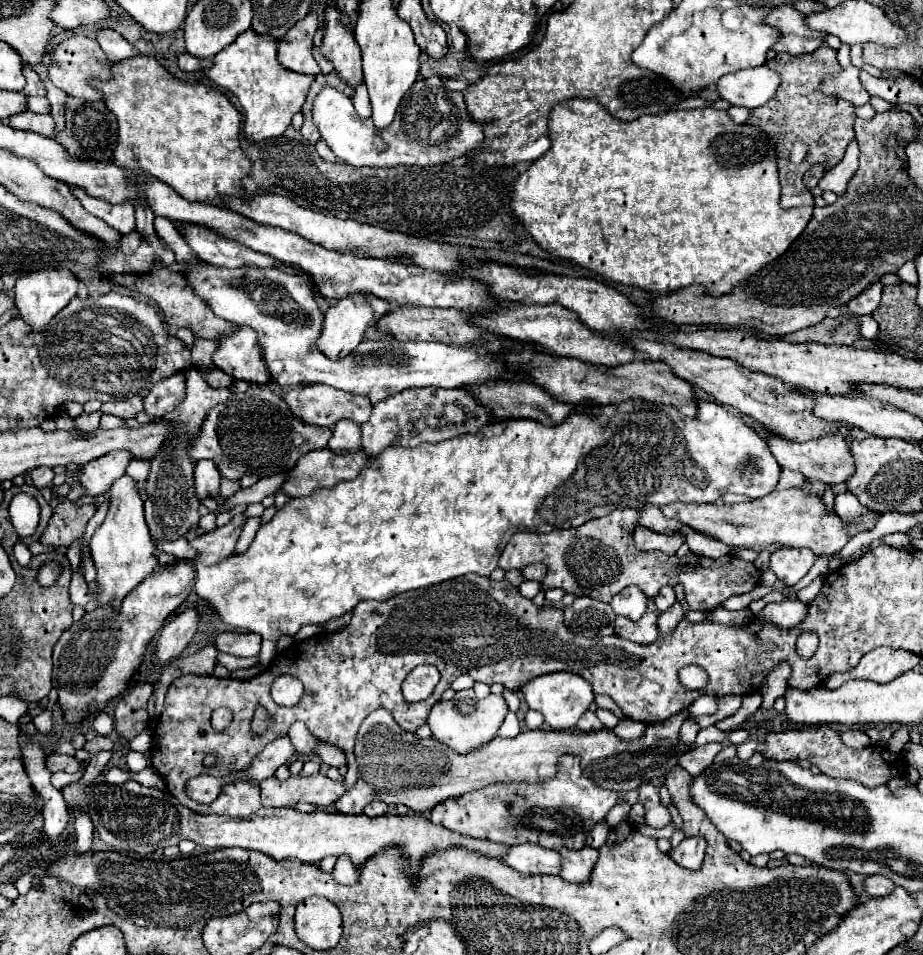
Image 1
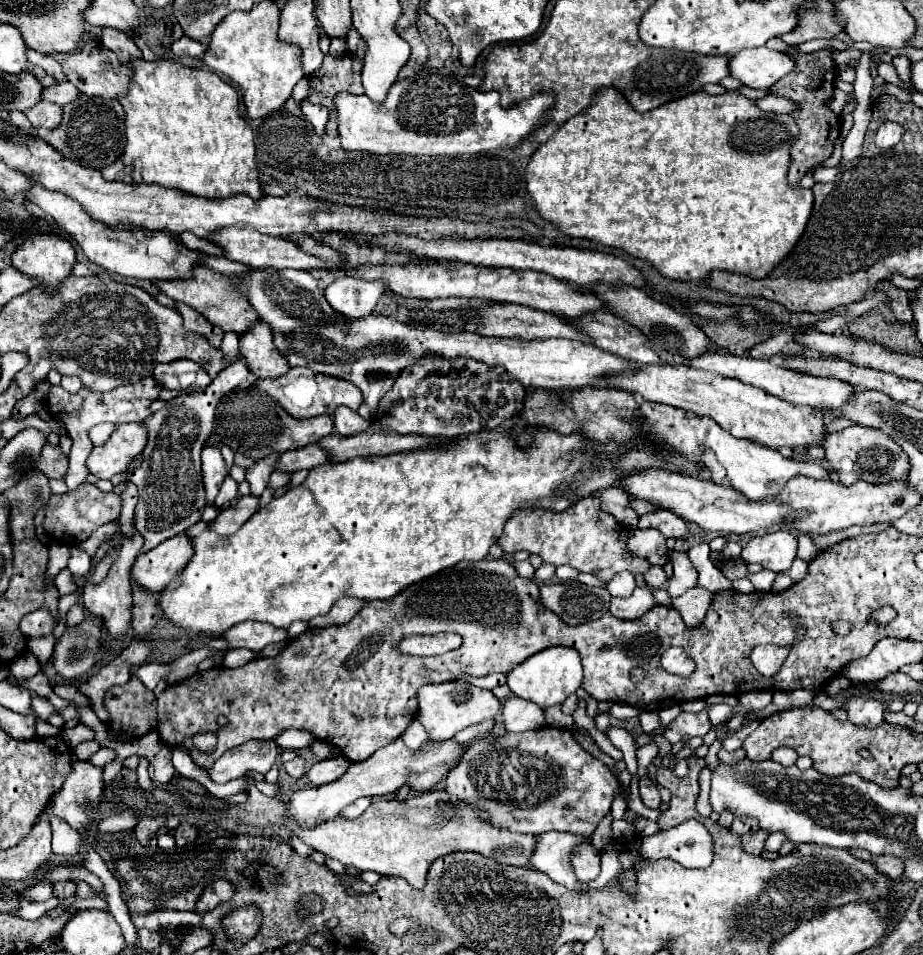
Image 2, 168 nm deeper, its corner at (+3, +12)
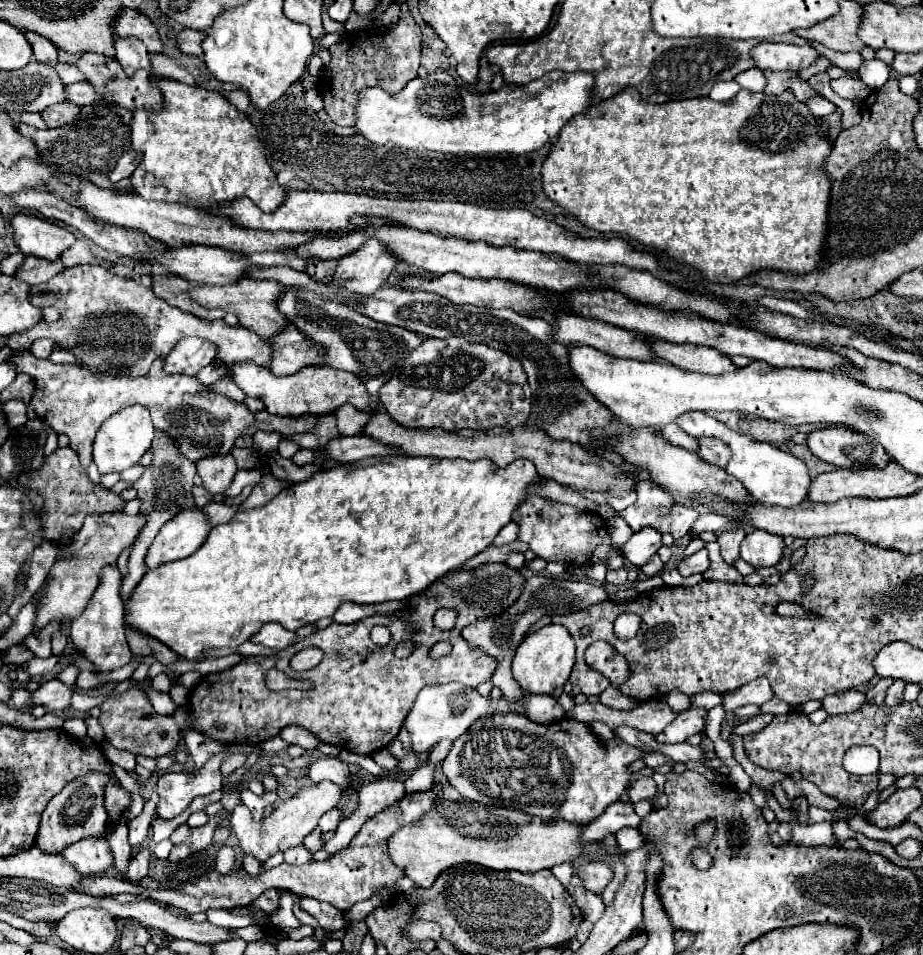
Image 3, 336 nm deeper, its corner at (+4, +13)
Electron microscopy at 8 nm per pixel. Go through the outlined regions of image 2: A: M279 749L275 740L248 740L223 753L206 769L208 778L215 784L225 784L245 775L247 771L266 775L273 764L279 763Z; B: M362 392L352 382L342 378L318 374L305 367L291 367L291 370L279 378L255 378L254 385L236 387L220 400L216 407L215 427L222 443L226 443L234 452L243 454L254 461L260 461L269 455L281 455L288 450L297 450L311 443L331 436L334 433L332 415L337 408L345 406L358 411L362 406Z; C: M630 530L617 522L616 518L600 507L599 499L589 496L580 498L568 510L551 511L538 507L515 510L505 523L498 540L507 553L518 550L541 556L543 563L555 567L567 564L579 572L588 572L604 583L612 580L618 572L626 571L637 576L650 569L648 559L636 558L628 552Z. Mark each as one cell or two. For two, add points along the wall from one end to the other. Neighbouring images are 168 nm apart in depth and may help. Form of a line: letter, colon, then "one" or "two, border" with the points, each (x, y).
A: one
B: two, border (254, 386), (268, 394), (287, 413), (299, 419), (315, 417), (321, 414), (331, 415)
C: one

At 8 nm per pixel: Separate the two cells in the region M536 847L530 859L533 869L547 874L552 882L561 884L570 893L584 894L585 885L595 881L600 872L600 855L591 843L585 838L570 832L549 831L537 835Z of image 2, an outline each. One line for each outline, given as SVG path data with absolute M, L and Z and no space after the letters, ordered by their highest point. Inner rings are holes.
M557 831L544 832L536 838L536 847L530 859L531 867L547 874L552 882L561 884L570 893L584 894L586 887L578 880L570 856L577 846L590 843L590 838Z
M584 843L576 847L570 856L574 872L581 883L595 881L600 872L600 855L591 843Z

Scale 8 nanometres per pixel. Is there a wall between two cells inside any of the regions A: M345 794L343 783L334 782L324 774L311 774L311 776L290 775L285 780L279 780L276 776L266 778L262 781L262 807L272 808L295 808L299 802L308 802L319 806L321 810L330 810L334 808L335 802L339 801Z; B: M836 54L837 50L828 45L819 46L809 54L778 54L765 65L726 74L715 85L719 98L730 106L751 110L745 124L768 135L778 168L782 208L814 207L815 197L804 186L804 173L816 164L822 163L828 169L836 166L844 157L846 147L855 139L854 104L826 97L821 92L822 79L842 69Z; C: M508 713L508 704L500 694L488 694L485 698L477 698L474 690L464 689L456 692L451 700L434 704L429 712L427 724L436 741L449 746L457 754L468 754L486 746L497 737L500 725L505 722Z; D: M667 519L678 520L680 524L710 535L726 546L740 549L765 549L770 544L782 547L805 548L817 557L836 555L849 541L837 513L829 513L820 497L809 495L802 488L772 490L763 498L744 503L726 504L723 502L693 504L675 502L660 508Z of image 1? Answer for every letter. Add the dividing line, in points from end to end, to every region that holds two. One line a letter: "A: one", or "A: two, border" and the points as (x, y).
A: one
B: two, border (765, 65), (773, 69), (780, 76), (779, 84), (771, 97), (751, 110)
C: one
D: one

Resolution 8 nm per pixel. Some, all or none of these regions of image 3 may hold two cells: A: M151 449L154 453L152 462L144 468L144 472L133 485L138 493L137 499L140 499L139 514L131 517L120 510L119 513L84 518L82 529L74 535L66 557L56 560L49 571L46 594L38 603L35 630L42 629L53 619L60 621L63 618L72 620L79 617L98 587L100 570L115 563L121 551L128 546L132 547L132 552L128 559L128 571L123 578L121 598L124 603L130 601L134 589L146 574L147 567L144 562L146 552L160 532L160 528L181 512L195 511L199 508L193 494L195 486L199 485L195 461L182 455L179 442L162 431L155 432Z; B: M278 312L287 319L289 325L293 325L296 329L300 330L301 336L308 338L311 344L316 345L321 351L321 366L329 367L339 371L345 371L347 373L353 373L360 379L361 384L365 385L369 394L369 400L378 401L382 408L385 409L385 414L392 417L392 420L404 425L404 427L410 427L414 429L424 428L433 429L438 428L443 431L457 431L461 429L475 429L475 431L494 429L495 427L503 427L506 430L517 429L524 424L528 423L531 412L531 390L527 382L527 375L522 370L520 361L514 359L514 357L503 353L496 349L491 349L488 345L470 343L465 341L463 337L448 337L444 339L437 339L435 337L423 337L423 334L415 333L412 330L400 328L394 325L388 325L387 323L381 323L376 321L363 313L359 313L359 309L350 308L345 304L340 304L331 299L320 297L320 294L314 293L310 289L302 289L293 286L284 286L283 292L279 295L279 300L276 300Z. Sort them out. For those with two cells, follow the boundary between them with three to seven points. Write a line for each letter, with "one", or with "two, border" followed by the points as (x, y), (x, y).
A: two, border (139, 513), (144, 519), (144, 524), (139, 530), (132, 546)
B: two, border (425, 338), (400, 363), (389, 379), (378, 390), (378, 400)

